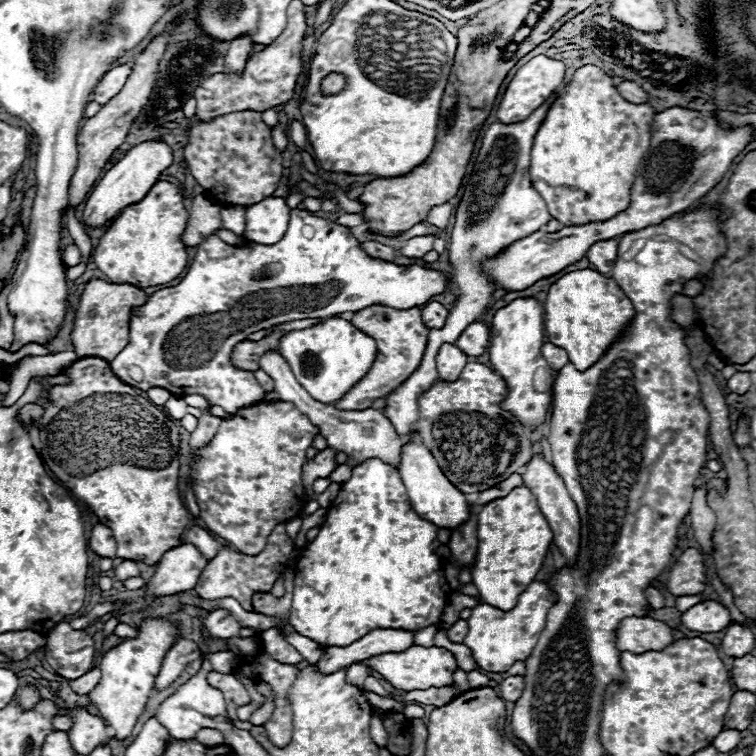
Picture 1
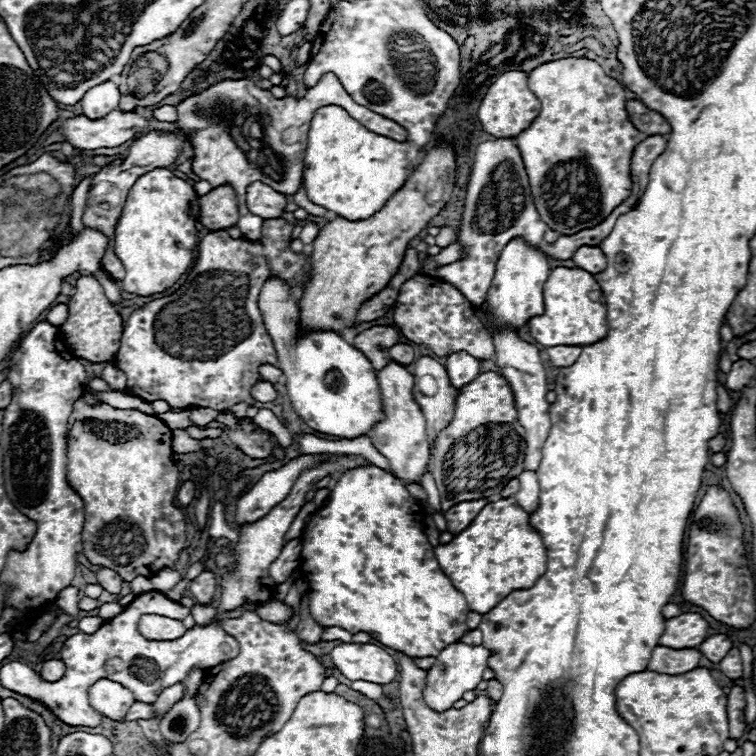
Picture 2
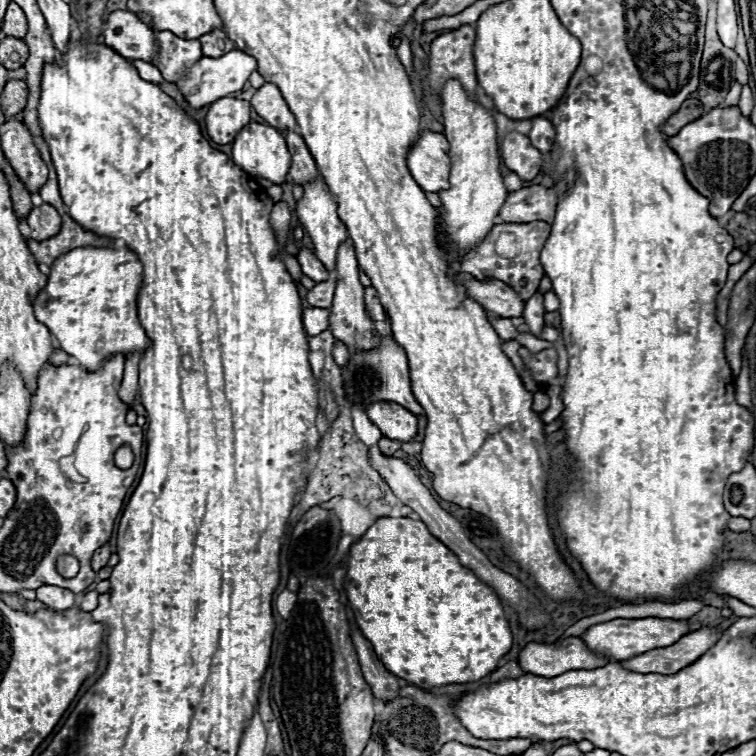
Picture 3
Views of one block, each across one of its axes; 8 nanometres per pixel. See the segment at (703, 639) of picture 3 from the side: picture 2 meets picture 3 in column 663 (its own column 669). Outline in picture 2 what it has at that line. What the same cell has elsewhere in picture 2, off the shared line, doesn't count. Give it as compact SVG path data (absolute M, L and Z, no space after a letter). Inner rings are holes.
M656 646L652 650L652 658L648 662L648 670L656 670L662 674L684 674L700 666L702 654L688 654L688 648L666 648Z

